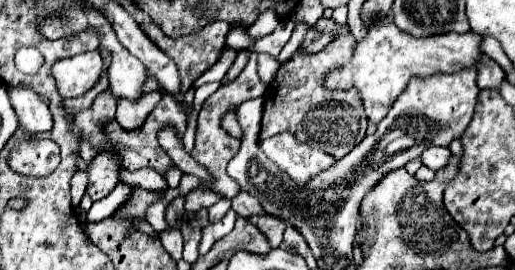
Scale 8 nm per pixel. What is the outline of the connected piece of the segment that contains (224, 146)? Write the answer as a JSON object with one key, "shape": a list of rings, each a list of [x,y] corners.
{"shape":[[[252,53],[248,65],[244,67],[244,71],[242,71],[232,83],[220,85],[218,91],[216,91],[214,95],[210,95],[210,97],[204,101],[204,105],[202,105],[202,109],[200,109],[200,115],[198,115],[198,131],[196,131],[196,143],[194,143],[192,157],[194,157],[196,161],[200,161],[202,165],[206,165],[206,167],[214,173],[214,179],[216,179],[216,181],[214,181],[212,190],[222,193],[228,199],[234,198],[241,191],[239,184],[226,173],[228,161],[230,161],[230,159],[238,153],[238,149],[240,149],[240,139],[230,137],[230,135],[222,129],[220,121],[222,121],[222,113],[234,111],[240,103],[264,95],[266,85],[264,85],[264,81],[260,79],[256,67],[258,67],[258,53]]]}

